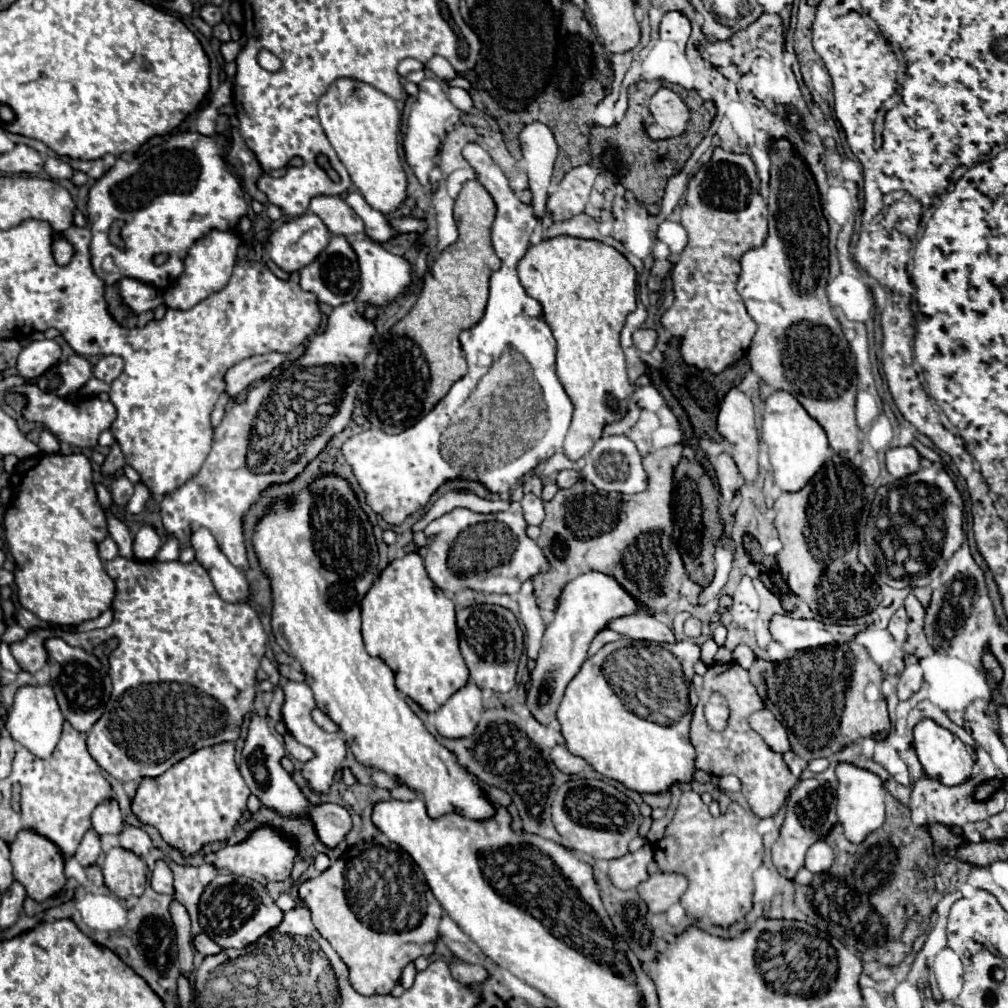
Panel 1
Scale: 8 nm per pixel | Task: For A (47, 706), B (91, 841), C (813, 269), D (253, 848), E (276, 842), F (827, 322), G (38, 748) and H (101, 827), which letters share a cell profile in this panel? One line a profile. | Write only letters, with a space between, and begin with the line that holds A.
A G
B
C F
D E
H

